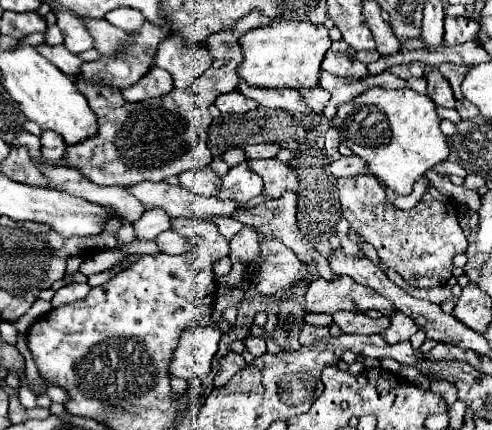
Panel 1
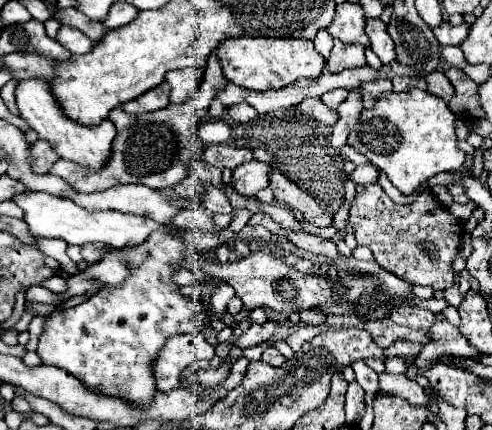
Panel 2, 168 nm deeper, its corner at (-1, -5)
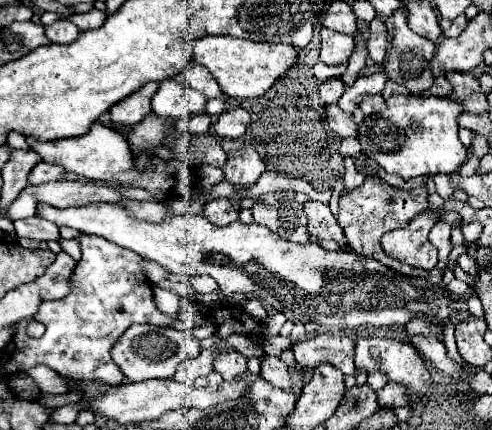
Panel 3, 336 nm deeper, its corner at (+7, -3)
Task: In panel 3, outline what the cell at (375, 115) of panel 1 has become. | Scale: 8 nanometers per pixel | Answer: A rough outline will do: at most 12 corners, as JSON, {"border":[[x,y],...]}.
{"border":[[390,97],[362,153],[402,179],[466,159],[448,97]]}

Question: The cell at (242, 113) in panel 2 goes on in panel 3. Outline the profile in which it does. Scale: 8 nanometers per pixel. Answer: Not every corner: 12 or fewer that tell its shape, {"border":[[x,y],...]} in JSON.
{"border":[[232,107],[218,117],[214,131],[224,139],[244,135],[248,111]]}

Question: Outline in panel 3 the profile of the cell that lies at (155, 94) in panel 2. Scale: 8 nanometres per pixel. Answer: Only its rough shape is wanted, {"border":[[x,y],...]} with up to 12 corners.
{"border":[[146,83],[110,109],[110,119],[134,125],[152,113],[158,83]]}

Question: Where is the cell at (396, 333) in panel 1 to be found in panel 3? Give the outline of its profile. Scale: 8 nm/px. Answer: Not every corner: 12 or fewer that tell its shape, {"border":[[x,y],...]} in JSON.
{"border":[[358,339],[356,367],[424,395],[430,375],[400,339]]}

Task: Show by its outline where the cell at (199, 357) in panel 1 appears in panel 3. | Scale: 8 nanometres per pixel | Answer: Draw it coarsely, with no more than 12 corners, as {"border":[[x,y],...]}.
{"border":[[132,325],[112,347],[126,381],[170,379],[200,355],[174,327]]}

